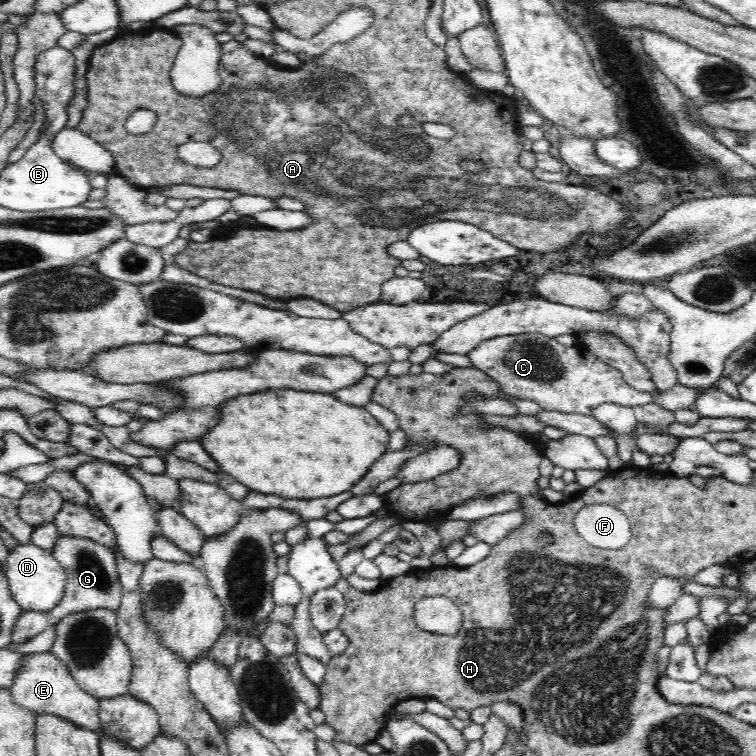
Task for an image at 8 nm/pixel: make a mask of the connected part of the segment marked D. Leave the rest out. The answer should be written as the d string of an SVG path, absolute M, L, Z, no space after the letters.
M18 542L16 548L8 552L4 571L12 598L24 612L50 612L64 596L66 569L56 560L52 551L38 548L32 542Z

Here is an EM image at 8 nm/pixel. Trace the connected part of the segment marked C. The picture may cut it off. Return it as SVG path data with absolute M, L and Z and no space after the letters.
M538 333L514 334L512 336L498 336L485 340L466 354L472 366L488 374L500 387L502 392L516 398L534 400L542 409L558 411L566 414L578 413L590 415L601 404L612 403L622 406L644 406L654 403L655 393L639 392L630 387L620 370L602 362L594 356L584 345L578 342L573 346L564 346L554 338Z

